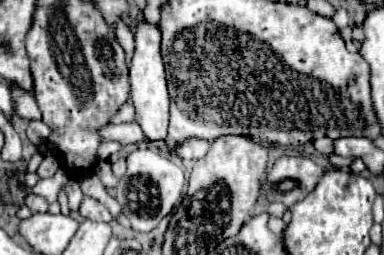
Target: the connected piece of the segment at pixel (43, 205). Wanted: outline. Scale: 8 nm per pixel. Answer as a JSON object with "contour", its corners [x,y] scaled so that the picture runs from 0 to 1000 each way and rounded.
{"contour":[[[73,765],[68,773],[68,804],[83,820],[83,835],[120,835],[125,827],[125,788],[104,765]]]}

